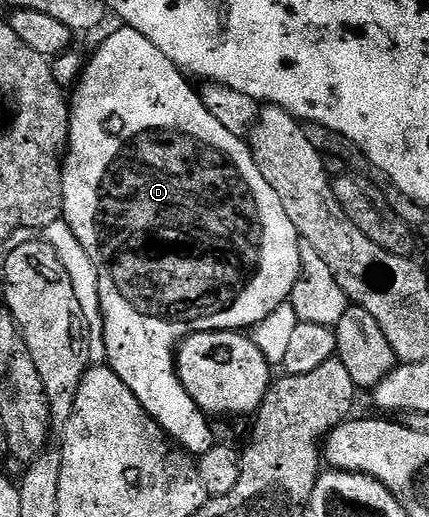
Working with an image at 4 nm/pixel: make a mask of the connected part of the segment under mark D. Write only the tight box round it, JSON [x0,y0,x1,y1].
[62,27,302,455]

